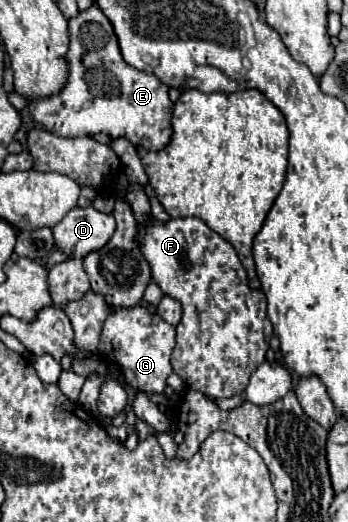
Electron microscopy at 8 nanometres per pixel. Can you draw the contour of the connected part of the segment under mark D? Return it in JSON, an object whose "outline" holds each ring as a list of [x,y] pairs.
{"outline":[[[72,208],[62,222],[58,222],[54,232],[56,248],[70,258],[84,258],[86,254],[100,250],[108,244],[116,230],[112,216],[98,212],[96,208]]]}

